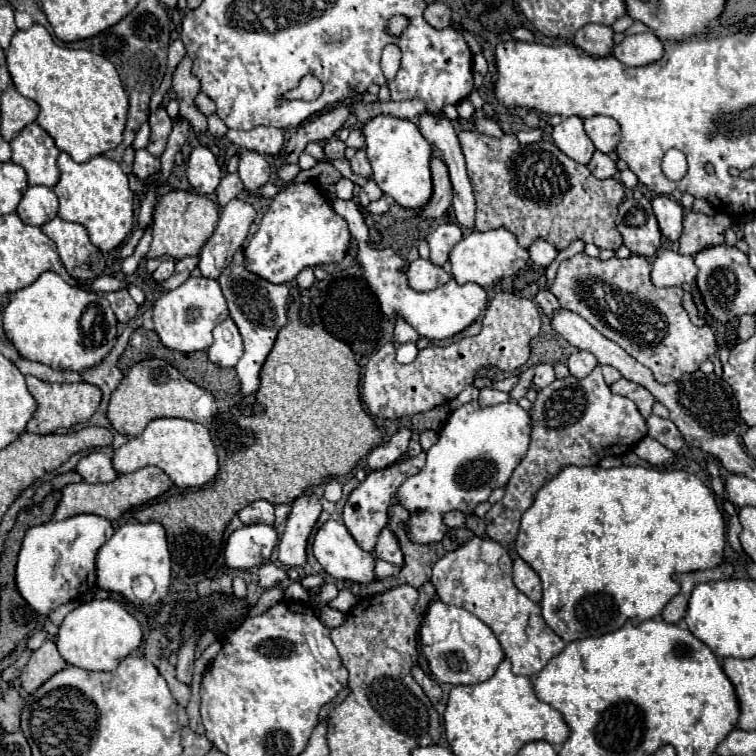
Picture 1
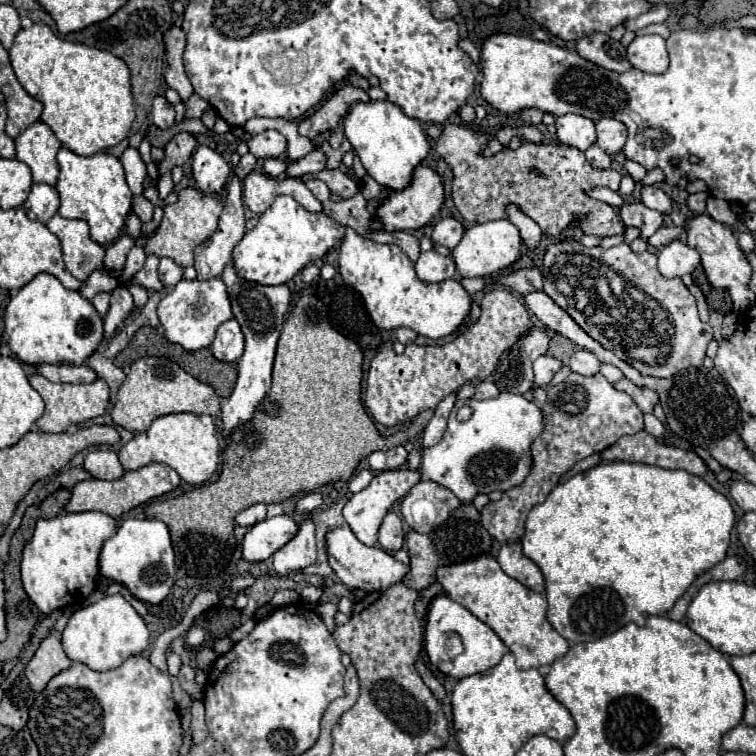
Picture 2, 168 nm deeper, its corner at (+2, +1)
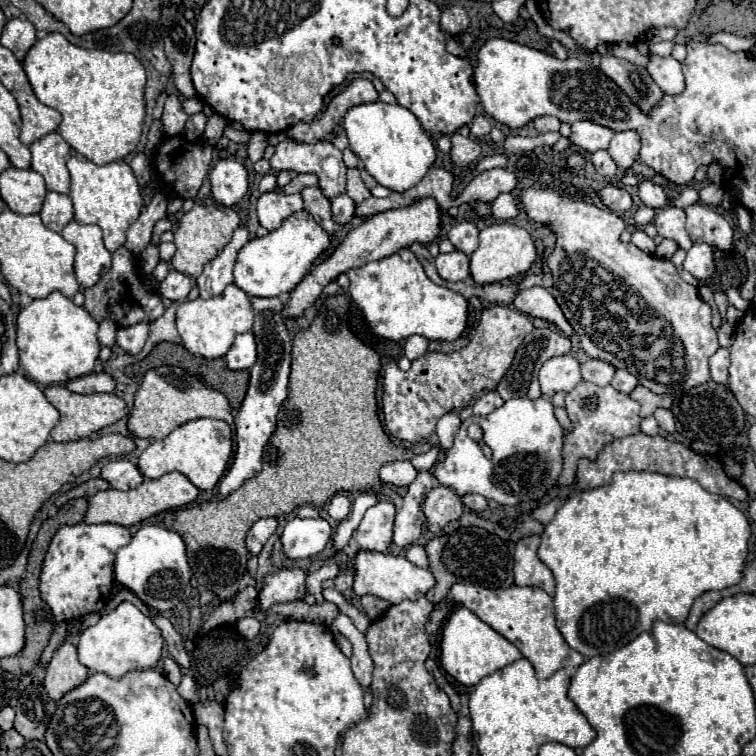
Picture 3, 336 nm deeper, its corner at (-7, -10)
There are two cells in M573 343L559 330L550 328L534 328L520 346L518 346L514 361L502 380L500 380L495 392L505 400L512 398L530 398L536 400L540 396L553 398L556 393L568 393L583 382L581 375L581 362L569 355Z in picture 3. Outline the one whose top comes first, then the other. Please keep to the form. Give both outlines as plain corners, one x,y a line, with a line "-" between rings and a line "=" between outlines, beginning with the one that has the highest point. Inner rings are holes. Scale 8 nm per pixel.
534,328
518,346
514,361
500,380
495,392
498,392
504,401
521,397
530,398
530,400
540,398
543,395
539,386
540,367
553,356
569,354
572,347
571,337
564,335
562,331
550,328
=
572,355
553,356
539,370
539,386
543,396
553,398
556,393
568,393
583,382
581,362

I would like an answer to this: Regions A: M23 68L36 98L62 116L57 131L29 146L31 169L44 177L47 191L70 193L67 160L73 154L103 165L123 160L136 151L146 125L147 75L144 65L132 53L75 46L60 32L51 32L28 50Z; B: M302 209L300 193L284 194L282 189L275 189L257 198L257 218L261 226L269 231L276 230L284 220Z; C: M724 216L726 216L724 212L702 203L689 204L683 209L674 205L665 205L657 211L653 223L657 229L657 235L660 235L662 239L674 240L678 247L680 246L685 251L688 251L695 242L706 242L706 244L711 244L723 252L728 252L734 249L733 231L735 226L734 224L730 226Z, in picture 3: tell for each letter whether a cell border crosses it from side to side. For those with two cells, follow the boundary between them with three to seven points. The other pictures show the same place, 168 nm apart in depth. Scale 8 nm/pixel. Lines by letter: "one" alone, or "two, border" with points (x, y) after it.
A: two, border (57, 130), (66, 142), (74, 153)
B: one
C: two, border (683, 208), (685, 215), (684, 227), (693, 242)

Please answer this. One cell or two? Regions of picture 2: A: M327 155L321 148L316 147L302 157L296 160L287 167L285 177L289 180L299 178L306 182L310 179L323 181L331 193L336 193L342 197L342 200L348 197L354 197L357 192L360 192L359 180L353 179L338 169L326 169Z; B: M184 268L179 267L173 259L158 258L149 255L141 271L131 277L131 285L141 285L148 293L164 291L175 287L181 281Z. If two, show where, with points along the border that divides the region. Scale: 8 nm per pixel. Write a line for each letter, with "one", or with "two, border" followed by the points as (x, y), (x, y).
A: two, border (325, 168), (317, 172), (304, 173), (297, 177)
B: two, border (160, 258), (157, 266), (157, 275), (166, 289)

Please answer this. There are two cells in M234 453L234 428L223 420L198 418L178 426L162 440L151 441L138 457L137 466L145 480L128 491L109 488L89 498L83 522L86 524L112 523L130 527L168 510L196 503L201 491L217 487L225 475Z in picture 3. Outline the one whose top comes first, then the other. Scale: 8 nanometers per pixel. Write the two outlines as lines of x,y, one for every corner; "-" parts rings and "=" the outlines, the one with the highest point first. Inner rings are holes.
198,418
178,426
162,440
151,441
138,457
137,466
145,478
160,478
177,471
184,474
199,490
210,491
217,487
217,483
225,475
233,453
234,428
223,420
=
174,471
155,479
145,480
137,488
128,491
109,488
96,493
89,498
88,508
83,522
86,524
112,523
130,527
132,524
140,526
138,522
157,514
167,513
168,510
178,509
190,503
196,503
201,490
196,488
184,474

